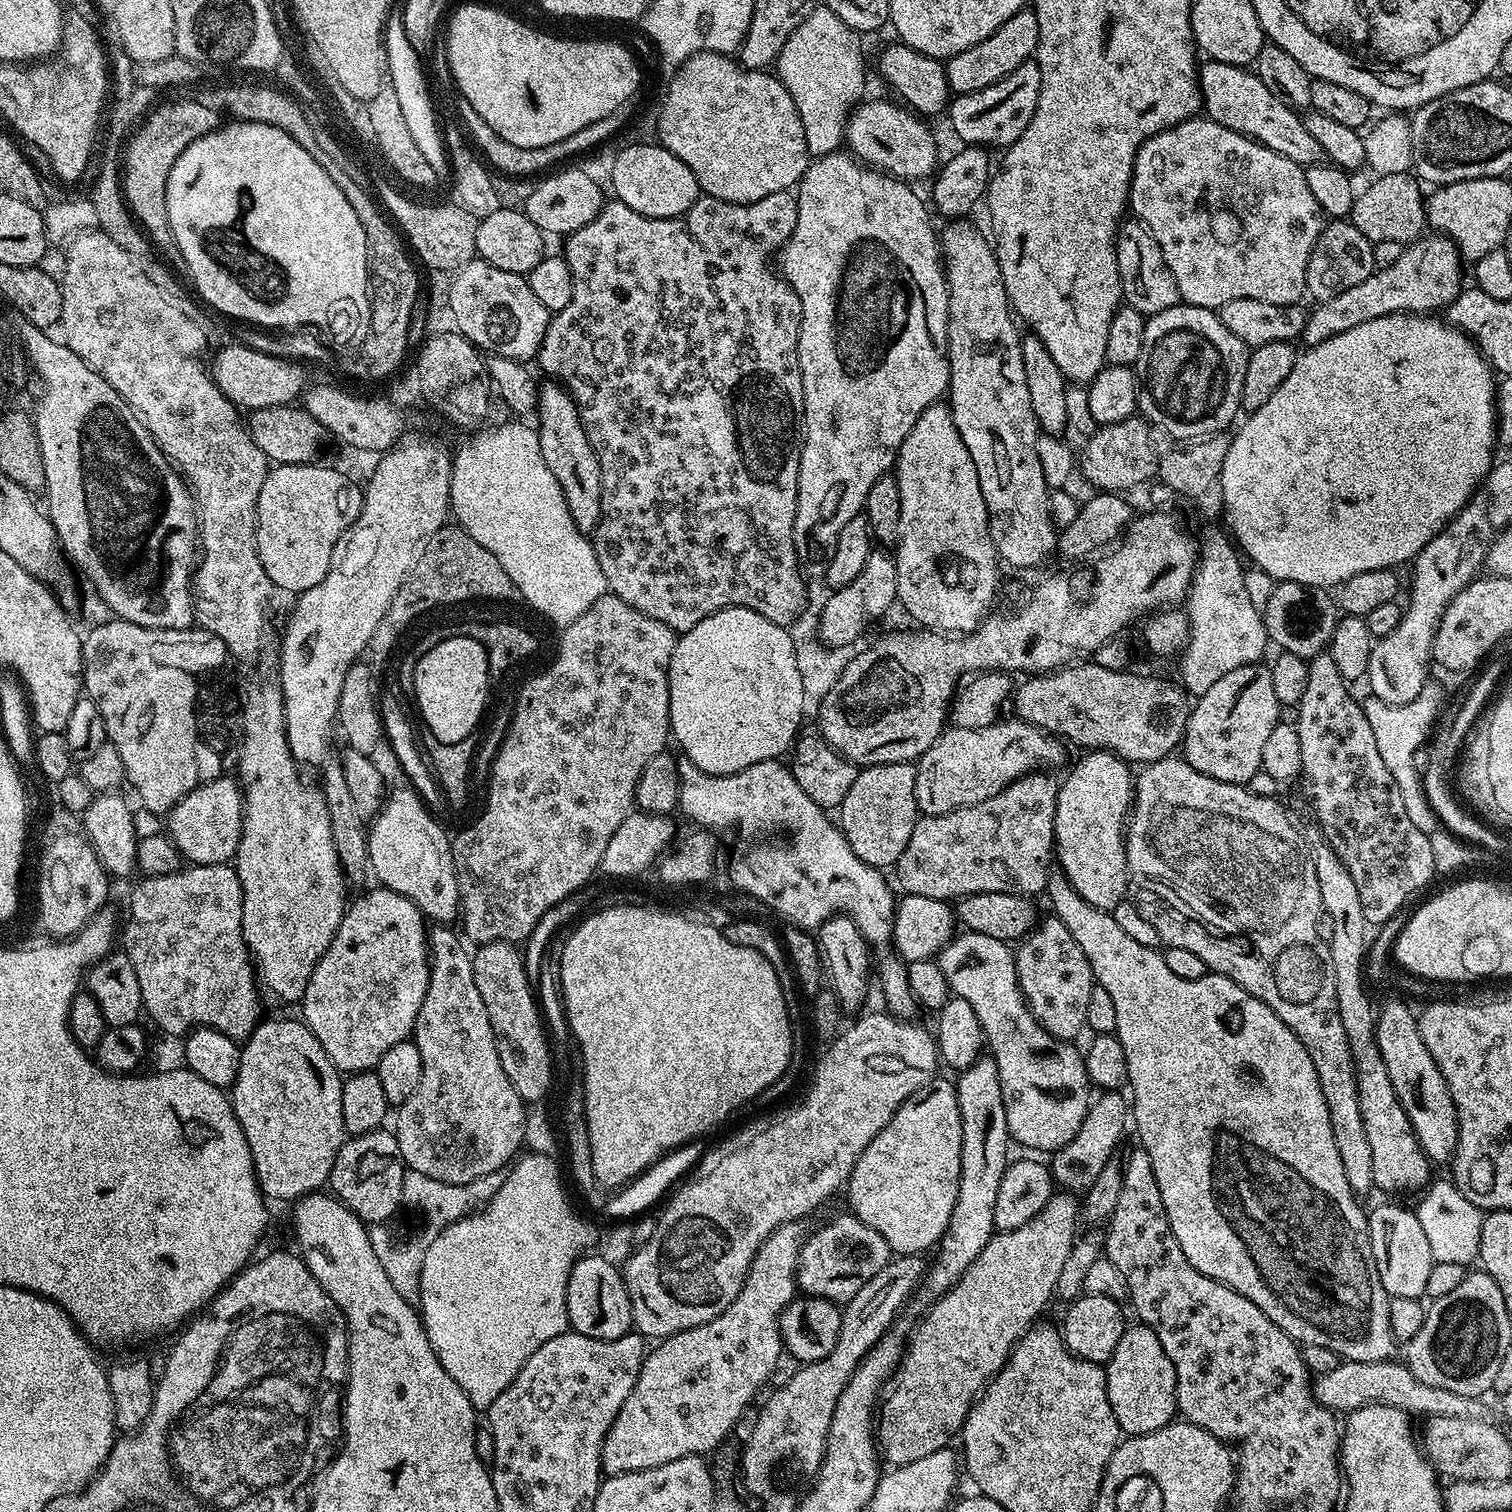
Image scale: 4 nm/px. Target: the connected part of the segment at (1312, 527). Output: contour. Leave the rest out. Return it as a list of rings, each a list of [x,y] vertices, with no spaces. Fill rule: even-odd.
[[[1395,312],[1389,316],[1370,318],[1370,322],[1362,322],[1358,326],[1354,326],[1354,330],[1346,330],[1346,334],[1334,334],[1334,338],[1326,338],[1326,342],[1318,342],[1317,344],[1305,347],[1303,349],[1305,352],[1301,351],[1297,355],[1294,362],[1294,370],[1290,370],[1286,382],[1282,382],[1282,386],[1278,386],[1278,390],[1274,390],[1274,394],[1270,394],[1267,402],[1262,406],[1258,406],[1258,410],[1247,417],[1248,421],[1237,430],[1236,436],[1233,435],[1231,437],[1232,445],[1230,446],[1230,450],[1226,450],[1226,462],[1222,462],[1222,470],[1220,471],[1218,481],[1220,496],[1224,499],[1224,518],[1222,517],[1222,520],[1226,525],[1227,531],[1230,533],[1231,539],[1234,541],[1235,547],[1245,557],[1248,555],[1255,567],[1261,568],[1266,574],[1270,574],[1273,580],[1277,582],[1289,580],[1290,582],[1298,582],[1299,584],[1308,584],[1311,588],[1327,589],[1329,587],[1328,584],[1339,586],[1345,580],[1354,578],[1354,574],[1362,574],[1366,570],[1382,570],[1383,568],[1396,570],[1399,569],[1399,564],[1406,563],[1405,565],[1407,565],[1409,562],[1415,561],[1416,555],[1424,549],[1426,542],[1430,542],[1430,538],[1438,535],[1448,522],[1459,514],[1464,508],[1466,501],[1476,493],[1484,477],[1488,475],[1488,471],[1494,467],[1492,447],[1497,447],[1498,444],[1498,433],[1496,431],[1496,389],[1498,384],[1494,379],[1492,365],[1480,353],[1480,349],[1476,347],[1475,340],[1471,340],[1459,328],[1453,328],[1451,324],[1445,322],[1443,319],[1440,319],[1440,321],[1435,320],[1436,318],[1432,314]]]

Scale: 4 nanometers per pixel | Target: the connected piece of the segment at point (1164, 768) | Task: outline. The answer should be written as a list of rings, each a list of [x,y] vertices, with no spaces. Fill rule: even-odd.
[[[1175,755],[1165,756],[1162,760],[1155,760],[1153,764],[1141,767],[1134,780],[1134,799],[1132,802],[1132,810],[1126,821],[1126,831],[1124,834],[1124,849],[1126,850],[1126,858],[1128,859],[1128,874],[1129,877],[1134,875],[1136,872],[1158,872],[1158,874],[1162,874],[1162,876],[1170,876],[1170,874],[1174,874],[1174,884],[1176,884],[1176,888],[1178,888],[1178,876],[1184,876],[1184,882],[1180,882],[1180,884],[1184,884],[1184,886],[1186,886],[1186,894],[1180,894],[1180,896],[1188,900],[1188,930],[1184,930],[1184,920],[1168,920],[1168,916],[1164,916],[1164,914],[1156,912],[1156,910],[1154,910],[1154,904],[1152,904],[1154,900],[1152,900],[1150,896],[1146,896],[1146,894],[1144,894],[1144,896],[1140,896],[1140,898],[1138,898],[1138,884],[1130,884],[1130,899],[1132,903],[1136,905],[1138,914],[1142,914],[1142,918],[1146,918],[1146,922],[1150,922],[1150,926],[1154,926],[1154,930],[1158,930],[1158,938],[1160,939],[1161,945],[1169,948],[1177,948],[1178,950],[1190,950],[1193,954],[1198,954],[1198,958],[1202,958],[1205,969],[1207,969],[1209,973],[1218,976],[1225,976],[1234,982],[1238,982],[1238,986],[1242,986],[1250,994],[1254,994],[1254,998],[1258,998],[1262,1002],[1266,1002],[1266,1006],[1270,1006],[1270,1010],[1274,1010],[1274,1014],[1278,1014],[1278,1018],[1282,1018],[1284,1025],[1286,1025],[1290,1030],[1294,1030],[1294,1034],[1300,1039],[1302,1046],[1306,1046],[1306,1050],[1314,1062],[1314,1070],[1318,1070],[1318,1086],[1322,1086],[1322,1098],[1326,1098],[1326,1110],[1330,1110],[1330,1130],[1334,1130],[1334,1142],[1338,1146],[1338,1155],[1342,1157],[1342,1170],[1346,1170],[1346,1182],[1350,1182],[1350,1190],[1355,1192],[1357,1197],[1364,1198],[1364,1195],[1366,1195],[1370,1190],[1373,1191],[1374,1188],[1374,1162],[1370,1155],[1370,1142],[1366,1139],[1366,1128],[1362,1126],[1362,1112],[1360,1103],[1358,1102],[1358,1086],[1356,1085],[1356,1064],[1352,1060],[1352,1048],[1348,1045],[1348,1039],[1346,1038],[1346,1026],[1342,1026],[1342,1014],[1338,1014],[1338,1010],[1336,1009],[1334,966],[1330,962],[1330,954],[1325,940],[1318,938],[1318,918],[1320,917],[1322,909],[1320,906],[1318,878],[1314,872],[1315,864],[1312,861],[1312,853],[1309,845],[1307,843],[1304,845],[1304,840],[1300,837],[1300,832],[1296,829],[1295,822],[1288,817],[1287,810],[1284,809],[1283,806],[1276,801],[1276,799],[1277,797],[1275,795],[1263,796],[1262,794],[1253,792],[1251,787],[1242,784],[1227,784],[1226,782],[1218,782],[1209,776],[1204,776],[1198,770],[1194,770],[1194,766],[1190,766],[1187,760],[1177,758]]]

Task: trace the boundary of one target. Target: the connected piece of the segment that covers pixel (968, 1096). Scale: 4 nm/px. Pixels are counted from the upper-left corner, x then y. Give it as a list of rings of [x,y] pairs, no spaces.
[[[981,1054],[970,1067],[959,1073],[960,1080],[955,1081],[958,1110],[962,1114],[962,1158],[960,1159],[960,1177],[958,1178],[958,1198],[954,1202],[954,1210],[950,1214],[948,1228],[935,1249],[936,1265],[931,1265],[930,1271],[920,1282],[920,1287],[914,1293],[910,1308],[917,1314],[923,1313],[929,1306],[935,1304],[936,1299],[946,1294],[962,1278],[964,1271],[982,1254],[982,1246],[990,1242],[996,1232],[994,1226],[994,1201],[998,1198],[998,1185],[1002,1183],[1002,1174],[1010,1163],[1008,1144],[1010,1137],[1006,1126],[1006,1106],[1002,1102],[1002,1088],[998,1082],[998,1066],[992,1061],[991,1055]]]

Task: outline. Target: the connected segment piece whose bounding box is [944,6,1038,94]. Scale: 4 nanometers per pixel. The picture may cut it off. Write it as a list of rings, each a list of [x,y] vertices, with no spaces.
[[[1024,7],[1014,18],[1006,18],[990,38],[982,38],[978,46],[970,46],[970,50],[962,50],[962,54],[952,56],[944,64],[944,73],[948,79],[948,87],[956,94],[970,94],[978,90],[986,90],[986,86],[994,86],[1006,74],[1018,70],[1022,62],[1033,59],[1038,46],[1038,18],[1031,7]]]

